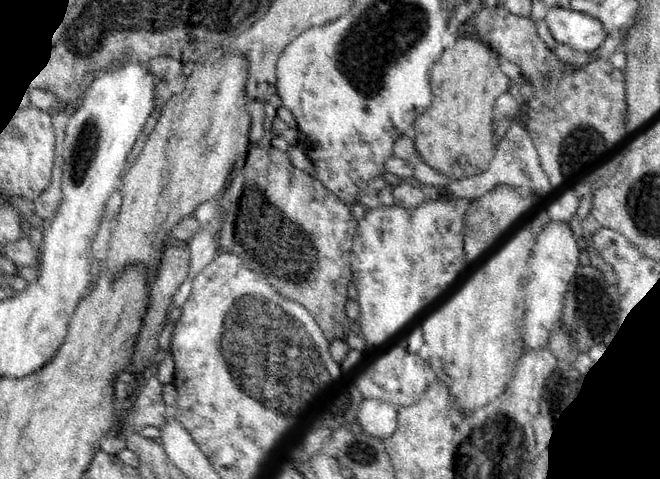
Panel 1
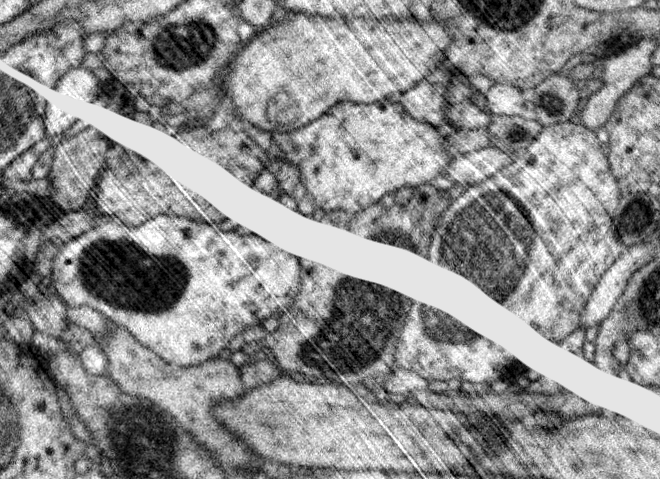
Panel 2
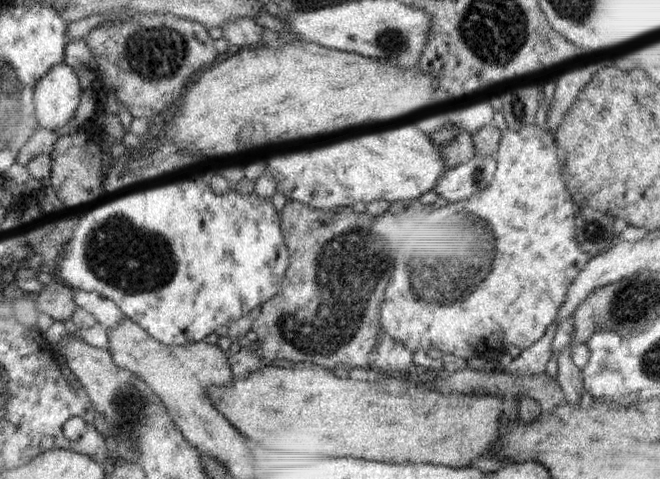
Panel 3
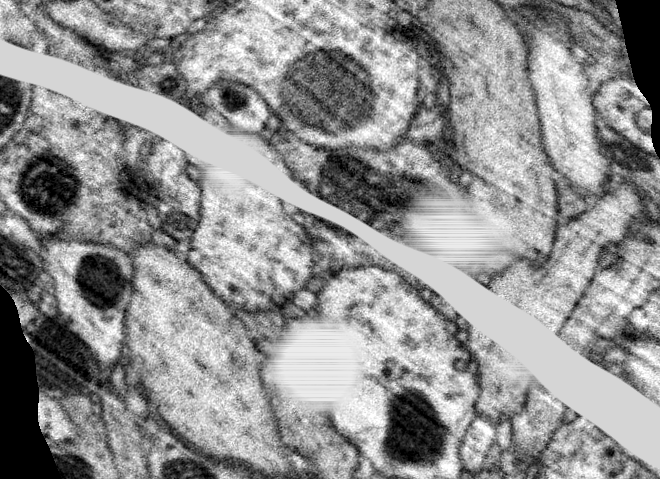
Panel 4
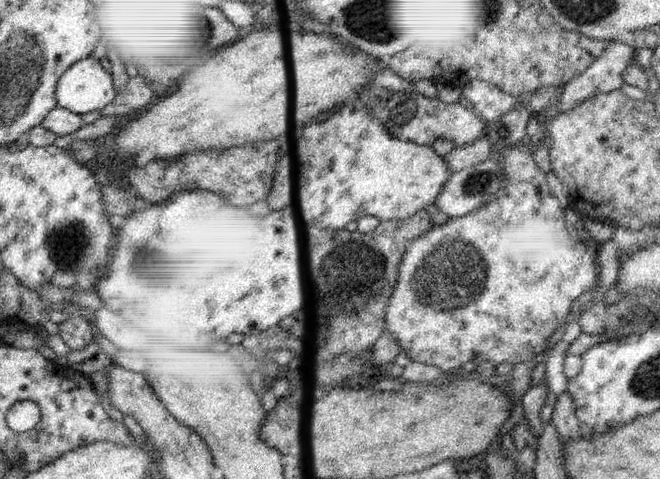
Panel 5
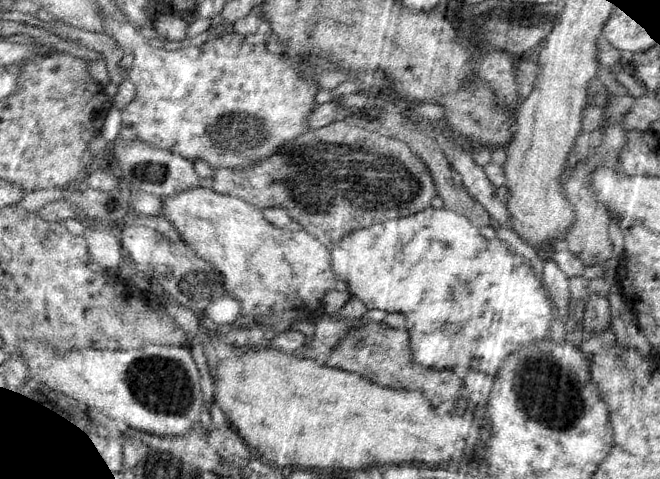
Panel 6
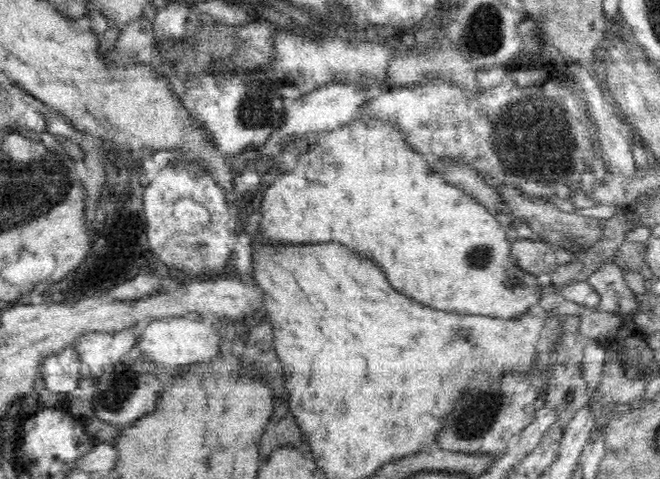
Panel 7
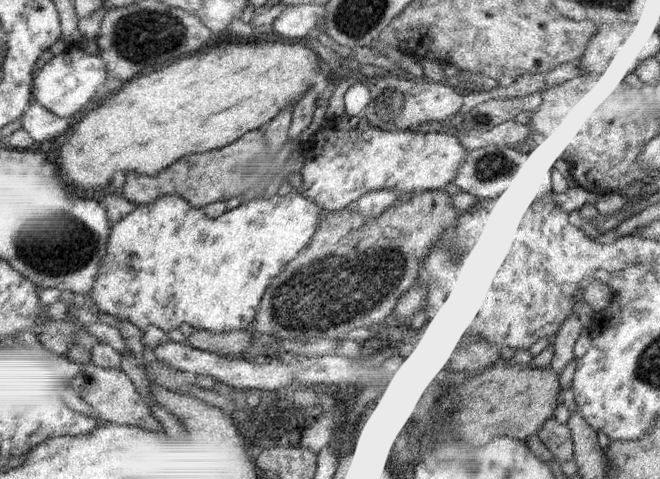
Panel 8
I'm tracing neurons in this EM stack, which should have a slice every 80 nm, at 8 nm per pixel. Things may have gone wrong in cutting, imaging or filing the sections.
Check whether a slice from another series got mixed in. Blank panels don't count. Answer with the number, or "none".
7

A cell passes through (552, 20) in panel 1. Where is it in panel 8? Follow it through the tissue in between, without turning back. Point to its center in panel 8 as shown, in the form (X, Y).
(64, 84)

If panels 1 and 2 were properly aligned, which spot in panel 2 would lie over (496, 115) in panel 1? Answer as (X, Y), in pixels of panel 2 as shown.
(179, 132)

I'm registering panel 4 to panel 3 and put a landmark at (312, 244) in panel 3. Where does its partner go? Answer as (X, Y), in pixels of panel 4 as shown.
(348, 248)

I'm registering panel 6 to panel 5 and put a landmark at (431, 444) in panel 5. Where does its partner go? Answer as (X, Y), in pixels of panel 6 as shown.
(362, 5)

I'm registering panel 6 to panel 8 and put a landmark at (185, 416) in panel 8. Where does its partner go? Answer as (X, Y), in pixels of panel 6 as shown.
(543, 183)

